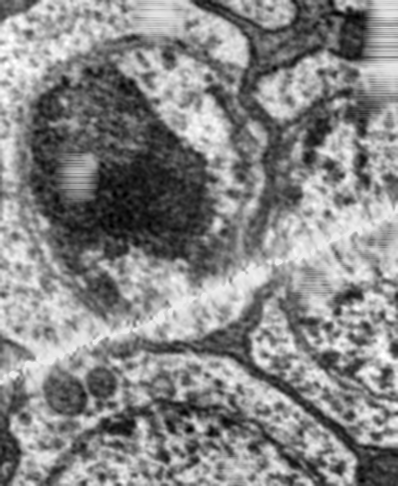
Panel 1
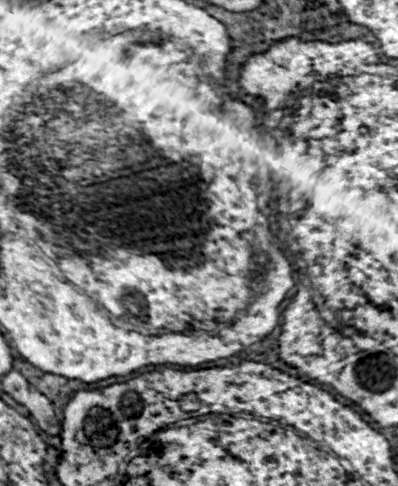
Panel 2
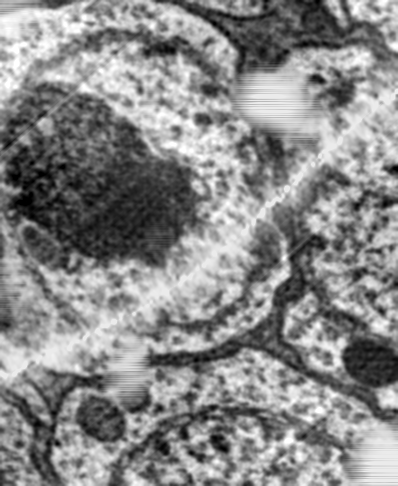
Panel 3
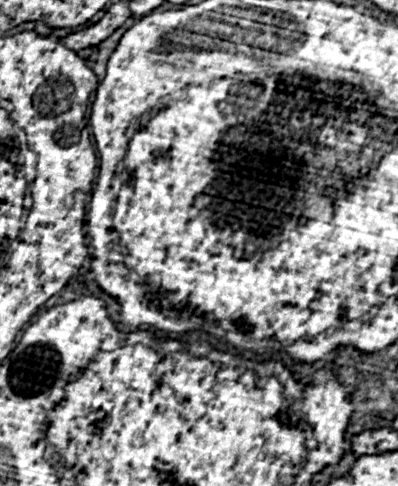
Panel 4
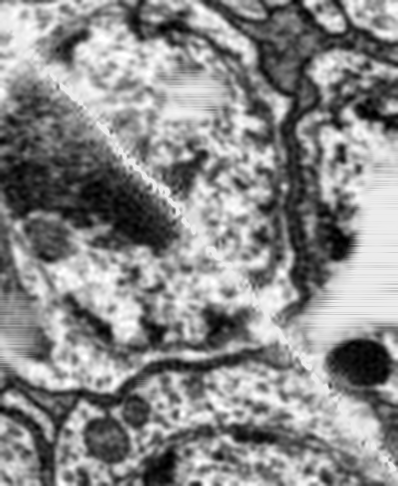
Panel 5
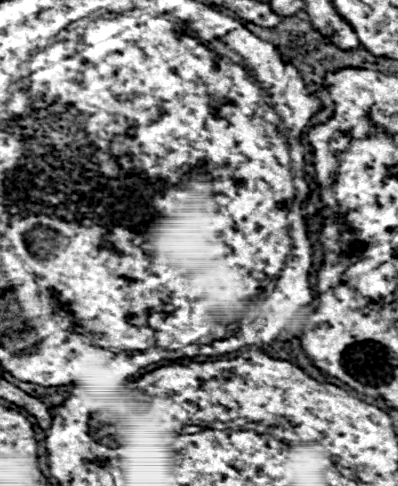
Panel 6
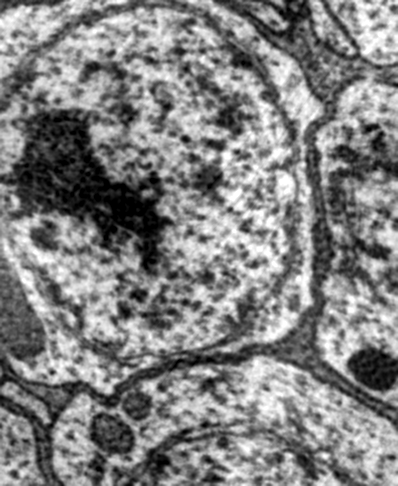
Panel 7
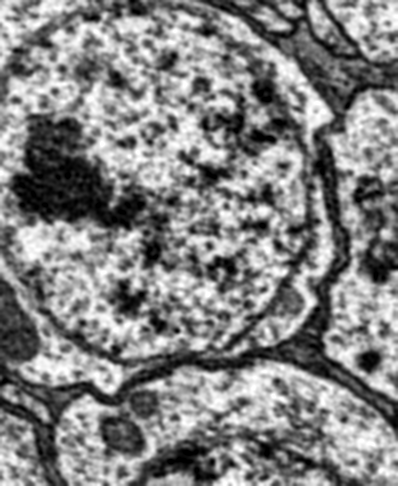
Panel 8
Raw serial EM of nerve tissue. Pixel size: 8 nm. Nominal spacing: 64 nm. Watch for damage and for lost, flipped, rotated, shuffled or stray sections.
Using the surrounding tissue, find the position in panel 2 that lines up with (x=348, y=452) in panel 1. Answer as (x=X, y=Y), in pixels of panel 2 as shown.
(x=377, y=435)

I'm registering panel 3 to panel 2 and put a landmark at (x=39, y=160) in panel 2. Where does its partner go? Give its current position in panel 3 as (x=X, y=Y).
(x=45, y=165)

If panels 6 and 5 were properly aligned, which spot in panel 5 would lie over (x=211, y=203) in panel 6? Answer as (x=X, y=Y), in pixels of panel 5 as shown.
(x=209, y=199)

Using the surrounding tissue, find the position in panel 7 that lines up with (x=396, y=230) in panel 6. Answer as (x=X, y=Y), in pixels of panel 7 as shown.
(x=384, y=222)

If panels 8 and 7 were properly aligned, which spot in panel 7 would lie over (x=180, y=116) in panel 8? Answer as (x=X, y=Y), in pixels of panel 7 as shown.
(x=185, y=115)

